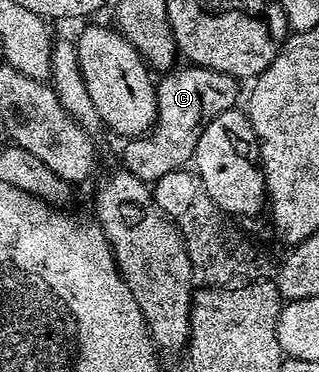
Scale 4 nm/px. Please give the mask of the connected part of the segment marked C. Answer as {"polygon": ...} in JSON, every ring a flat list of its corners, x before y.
{"polygon":[[182,64,182,67,180,66,165,73,168,75,163,78,162,82,160,80,157,83,158,116,156,125,149,132,137,138,129,139,125,143,126,147,122,150,122,162,126,165,123,166,125,173,136,176,138,181,143,184,155,184,162,176,183,169,194,157,194,149,198,143,198,137,202,134,203,126,211,118,220,116,224,111,235,109,239,105,239,79,228,76,224,72,208,70,205,66,195,66,193,64]]}

